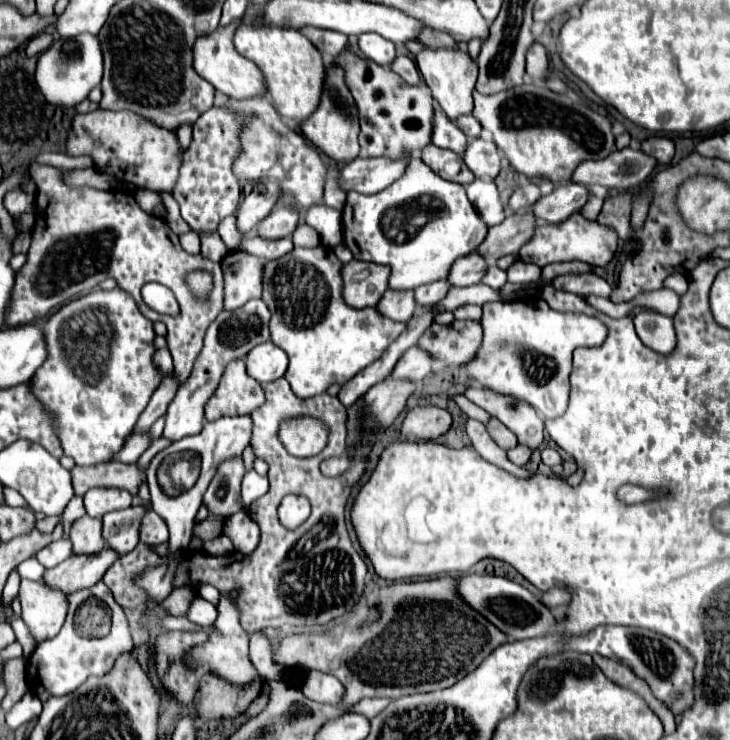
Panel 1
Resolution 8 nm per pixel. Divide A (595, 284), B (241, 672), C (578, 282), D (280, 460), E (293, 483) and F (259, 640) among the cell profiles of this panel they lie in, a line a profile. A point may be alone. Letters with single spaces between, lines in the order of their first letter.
A C
B
D E
F

